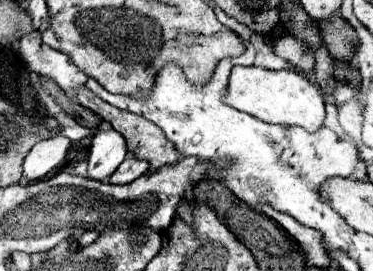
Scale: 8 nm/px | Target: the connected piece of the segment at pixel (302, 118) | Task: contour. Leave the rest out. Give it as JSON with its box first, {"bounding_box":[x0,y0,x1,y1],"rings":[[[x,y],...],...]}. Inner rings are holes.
{"bounding_box":[224,67,326,131],"rings":[[[234,67],[224,101],[240,111],[246,111],[266,123],[300,125],[306,131],[318,131],[324,123],[326,109],[322,91],[294,69],[270,71],[262,67]]]}

